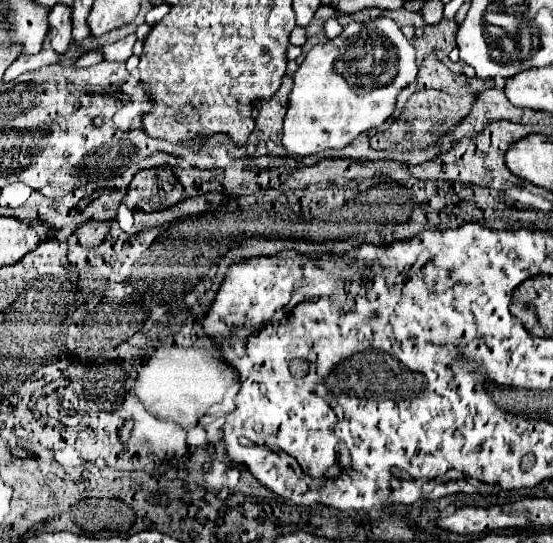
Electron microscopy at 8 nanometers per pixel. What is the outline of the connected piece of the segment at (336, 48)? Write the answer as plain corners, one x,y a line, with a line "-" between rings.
390,16
348,24
342,36
314,46
294,74
294,90
284,118
284,148
310,156
348,146
358,134
378,128
394,114
400,90
412,84
416,74
414,46

